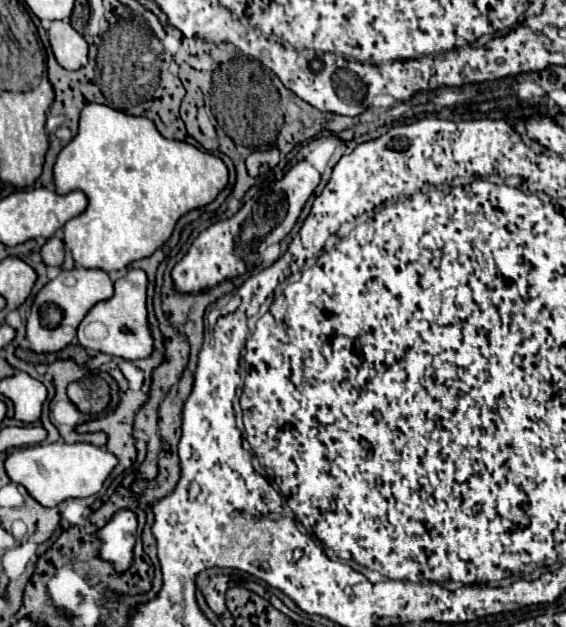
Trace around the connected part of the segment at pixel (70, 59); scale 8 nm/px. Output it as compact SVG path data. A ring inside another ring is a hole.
M52 21L50 45L56 55L56 61L64 69L80 69L88 61L88 43L86 39L70 25L70 21Z

